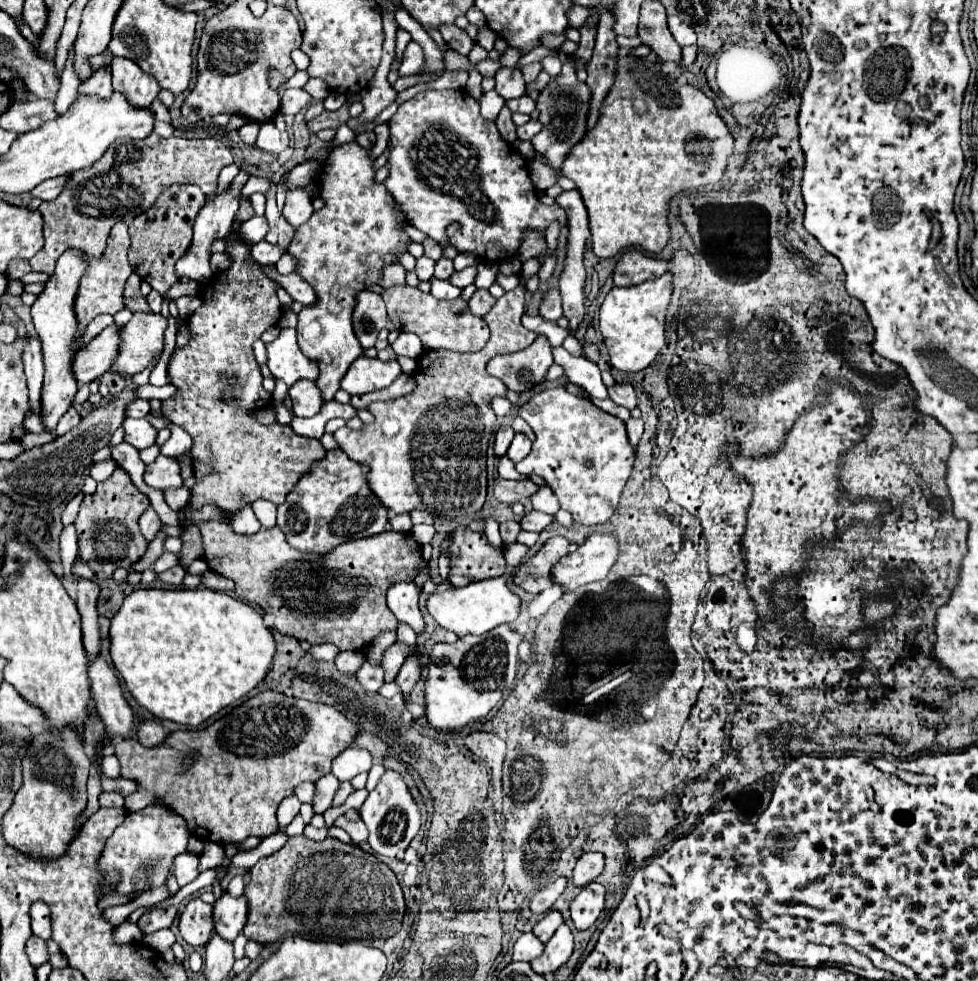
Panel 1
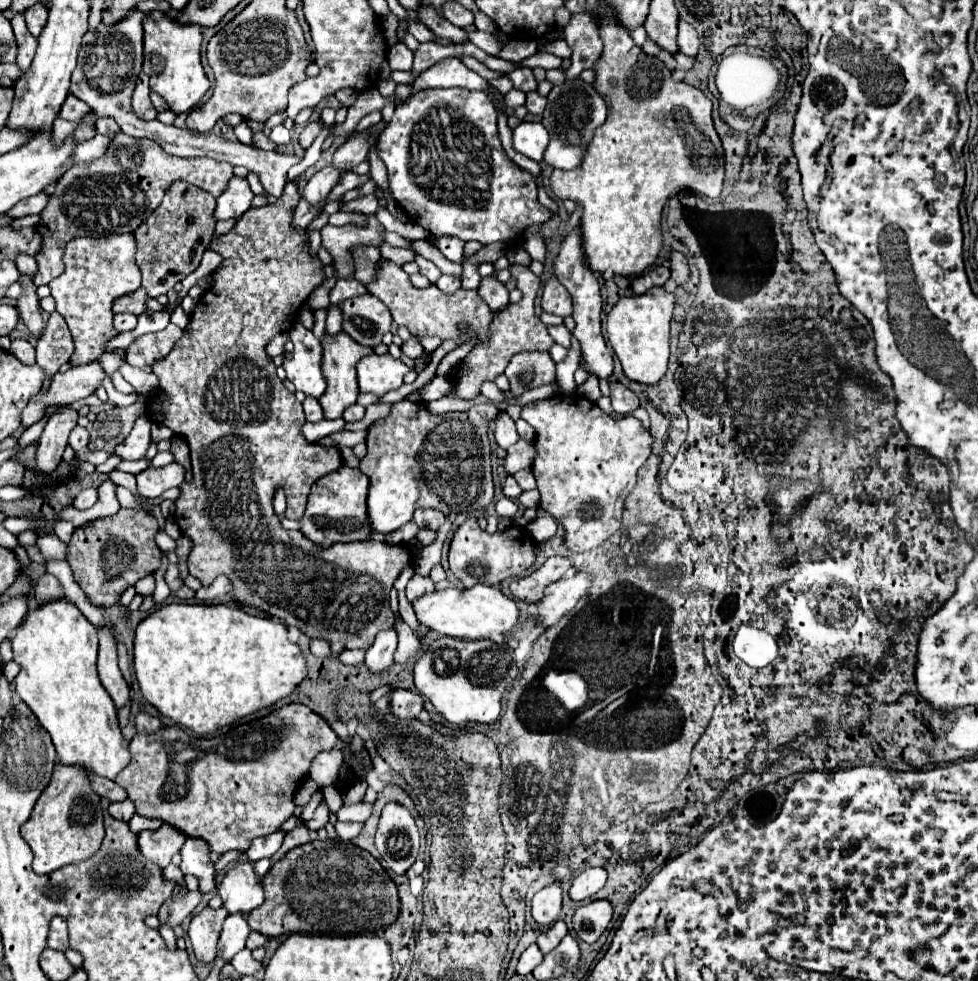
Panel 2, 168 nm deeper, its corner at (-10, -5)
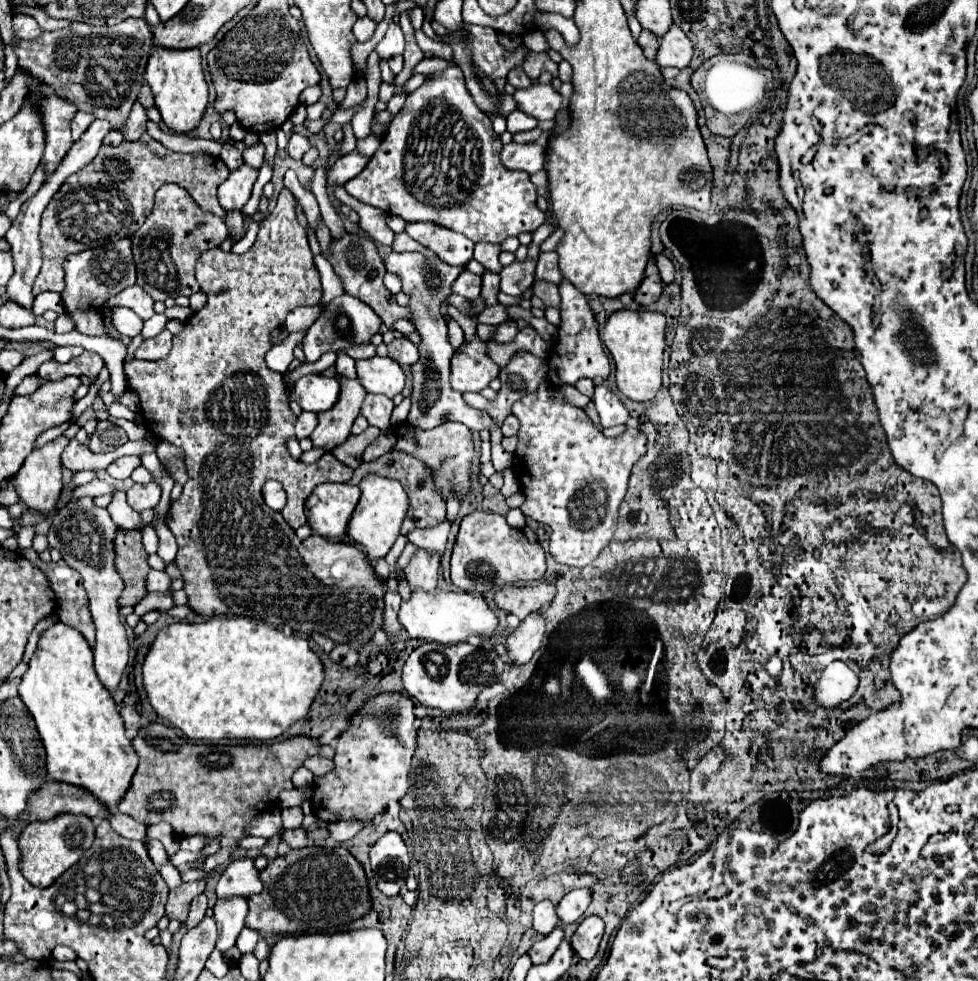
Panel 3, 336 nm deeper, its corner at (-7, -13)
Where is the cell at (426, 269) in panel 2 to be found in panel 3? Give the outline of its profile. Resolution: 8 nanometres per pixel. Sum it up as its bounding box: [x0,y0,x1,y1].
[385,252,491,430]

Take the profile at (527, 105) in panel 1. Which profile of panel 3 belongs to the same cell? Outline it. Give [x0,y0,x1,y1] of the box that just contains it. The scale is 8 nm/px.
[513,84,563,122]

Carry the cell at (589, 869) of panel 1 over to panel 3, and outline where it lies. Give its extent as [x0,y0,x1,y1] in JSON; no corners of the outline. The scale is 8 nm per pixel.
[557,888,591,924]

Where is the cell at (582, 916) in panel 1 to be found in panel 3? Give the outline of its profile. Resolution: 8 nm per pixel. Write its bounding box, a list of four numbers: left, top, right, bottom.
[571,916,603,960]

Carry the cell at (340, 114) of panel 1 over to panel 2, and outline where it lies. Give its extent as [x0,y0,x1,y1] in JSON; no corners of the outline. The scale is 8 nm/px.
[300,120,330,148]

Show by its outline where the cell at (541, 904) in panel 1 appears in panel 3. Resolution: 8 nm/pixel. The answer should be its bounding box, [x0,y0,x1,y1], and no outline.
[533,900,559,936]

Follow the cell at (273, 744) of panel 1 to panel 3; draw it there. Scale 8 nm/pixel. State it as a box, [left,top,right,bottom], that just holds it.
[119,722,335,872]

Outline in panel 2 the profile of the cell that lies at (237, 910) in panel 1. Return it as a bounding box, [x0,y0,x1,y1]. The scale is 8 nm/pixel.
[218,862,264,914]

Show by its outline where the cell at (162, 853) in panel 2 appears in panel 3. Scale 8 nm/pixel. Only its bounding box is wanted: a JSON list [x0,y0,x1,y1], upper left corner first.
[147,840,169,866]

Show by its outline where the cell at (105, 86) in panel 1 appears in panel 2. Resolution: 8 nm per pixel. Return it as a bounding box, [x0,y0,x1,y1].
[96,118,120,134]

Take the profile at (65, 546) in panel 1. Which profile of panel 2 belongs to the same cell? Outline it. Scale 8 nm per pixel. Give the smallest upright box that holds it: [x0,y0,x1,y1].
[73,488,98,510]

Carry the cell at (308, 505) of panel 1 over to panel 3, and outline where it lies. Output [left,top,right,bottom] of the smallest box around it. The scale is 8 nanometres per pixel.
[305,484,359,540]

